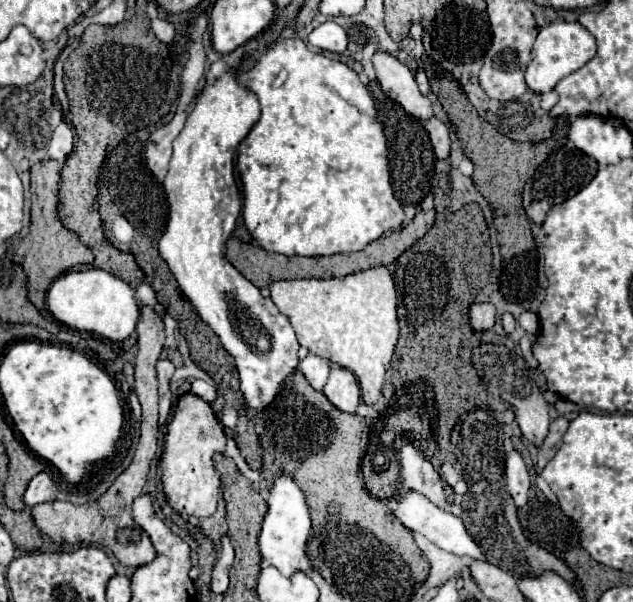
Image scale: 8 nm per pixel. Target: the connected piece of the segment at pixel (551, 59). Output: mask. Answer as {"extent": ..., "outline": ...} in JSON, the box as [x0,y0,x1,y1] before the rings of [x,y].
{"extent":[525,20,595,94],"outline":[[[565,20],[551,22],[549,26],[539,30],[539,36],[531,50],[531,64],[525,70],[525,82],[537,94],[549,92],[561,78],[585,66],[587,60],[591,60],[593,56],[595,56],[595,38],[585,26],[581,26],[579,22],[565,22]]]}

